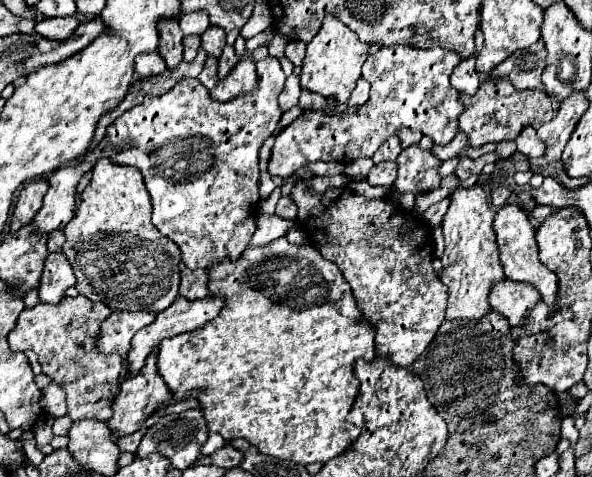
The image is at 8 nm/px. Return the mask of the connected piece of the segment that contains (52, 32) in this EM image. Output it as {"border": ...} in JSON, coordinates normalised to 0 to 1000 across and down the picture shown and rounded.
{"border":[[[79,36],[59,52],[59,65],[69,69],[73,78],[103,86],[103,82],[113,82],[130,52],[133,44],[127,36]]]}

